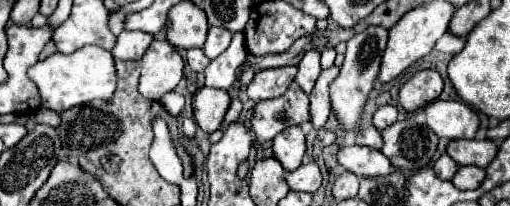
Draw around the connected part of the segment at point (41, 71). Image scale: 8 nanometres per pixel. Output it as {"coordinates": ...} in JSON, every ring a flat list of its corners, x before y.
{"coordinates":[[85,46,73,54,61,54,55,52,53,56,45,58,43,62,33,64,27,70,27,76,35,82,41,96,41,108,49,108,55,112,65,112,73,106,87,104,91,100,109,100,115,92,115,66,113,66,113,54,99,48,99,46]]}

